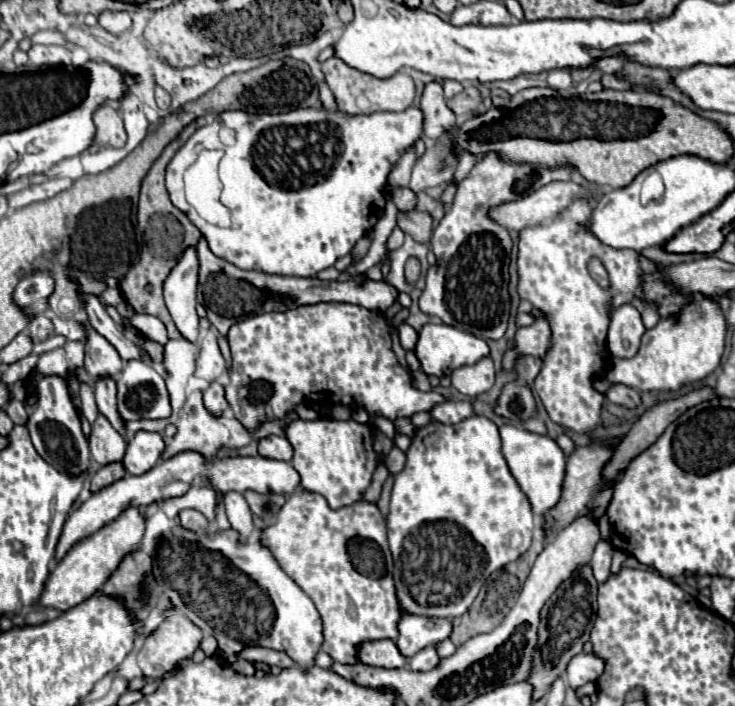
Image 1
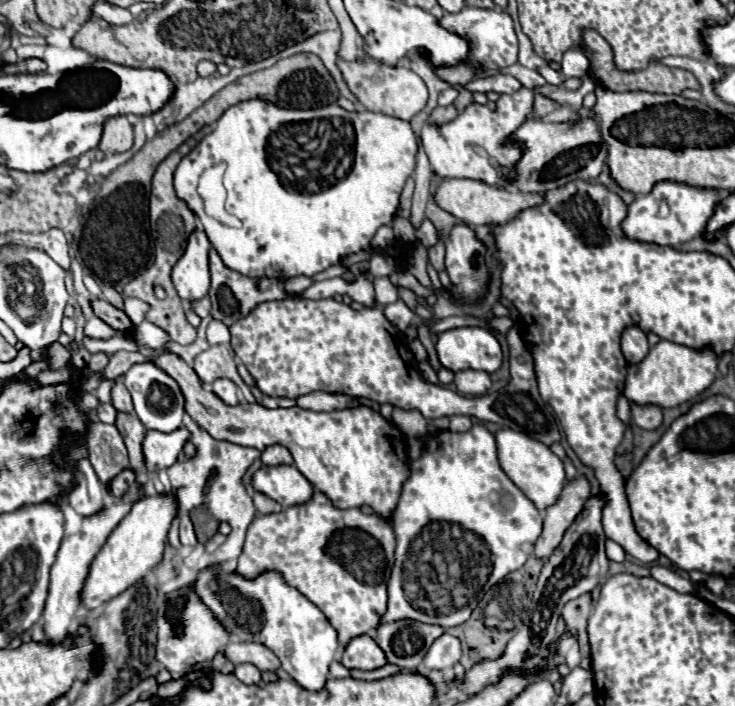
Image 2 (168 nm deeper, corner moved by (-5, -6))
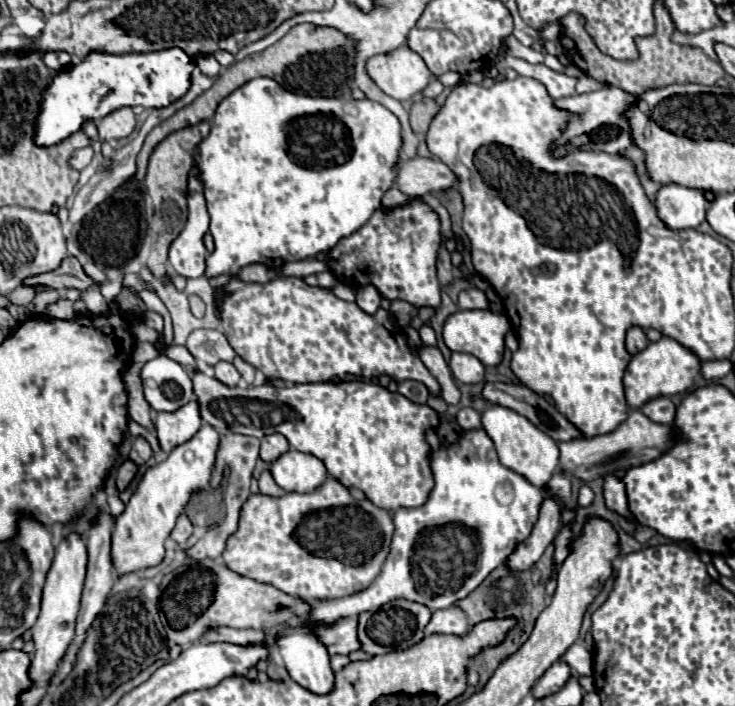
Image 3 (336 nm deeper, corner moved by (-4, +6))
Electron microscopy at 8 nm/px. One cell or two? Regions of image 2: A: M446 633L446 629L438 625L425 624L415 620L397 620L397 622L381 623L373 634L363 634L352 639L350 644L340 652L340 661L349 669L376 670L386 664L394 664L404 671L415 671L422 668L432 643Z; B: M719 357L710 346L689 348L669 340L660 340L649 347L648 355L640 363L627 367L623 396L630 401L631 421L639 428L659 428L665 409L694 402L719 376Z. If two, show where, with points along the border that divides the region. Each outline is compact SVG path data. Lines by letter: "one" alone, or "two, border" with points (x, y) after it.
A: two, border (373, 633), (375, 641), (389, 662)
B: two, border (630, 403), (632, 401), (642, 404), (652, 403), (658, 405), (663, 410)

